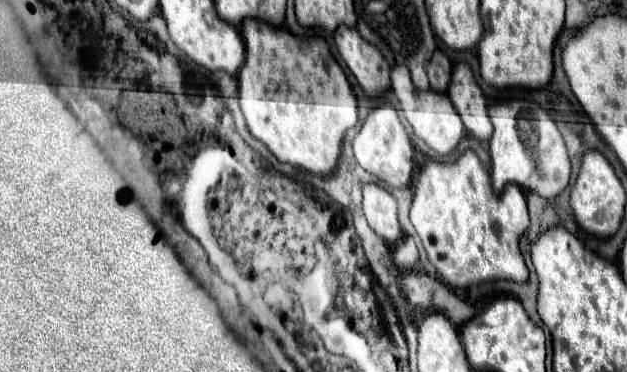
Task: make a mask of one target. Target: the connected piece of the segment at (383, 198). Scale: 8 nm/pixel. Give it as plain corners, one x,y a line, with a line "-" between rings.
378,184
362,186
362,196
364,196
364,216
370,228
378,236
382,236
382,240
386,240
388,244
400,240
402,230
396,216
398,210
396,210
394,196

